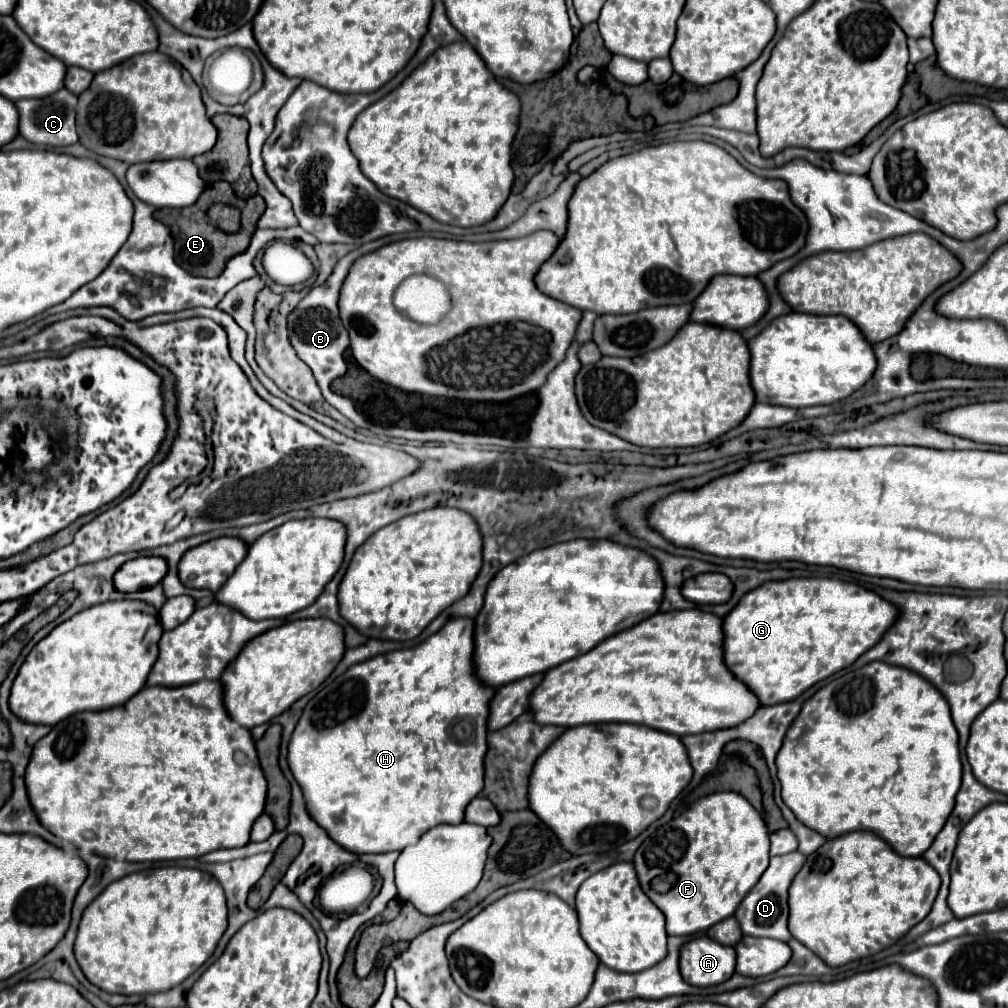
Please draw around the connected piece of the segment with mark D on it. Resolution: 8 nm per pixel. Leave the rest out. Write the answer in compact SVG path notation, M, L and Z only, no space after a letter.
M793 851L789 855L779 855L779 857L771 857L769 867L765 869L765 873L761 875L759 883L745 895L745 899L741 901L741 905L735 911L735 919L739 921L741 929L745 935L753 935L753 937L771 937L771 939L779 939L779 941L789 941L791 933L787 929L787 889L793 881L793 877L797 875L797 871L803 867L805 855L799 851Z

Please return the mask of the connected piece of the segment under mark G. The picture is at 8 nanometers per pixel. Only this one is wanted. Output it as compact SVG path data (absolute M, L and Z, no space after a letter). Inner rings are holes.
M835 579L767 581L741 597L723 619L723 659L729 671L755 693L761 705L793 701L817 681L849 667L861 653L877 643L897 617L897 607L855 583Z

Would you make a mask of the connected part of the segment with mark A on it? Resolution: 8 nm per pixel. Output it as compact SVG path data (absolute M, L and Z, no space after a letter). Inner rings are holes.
M695 937L681 947L679 967L689 985L719 985L735 973L735 949L709 937Z

